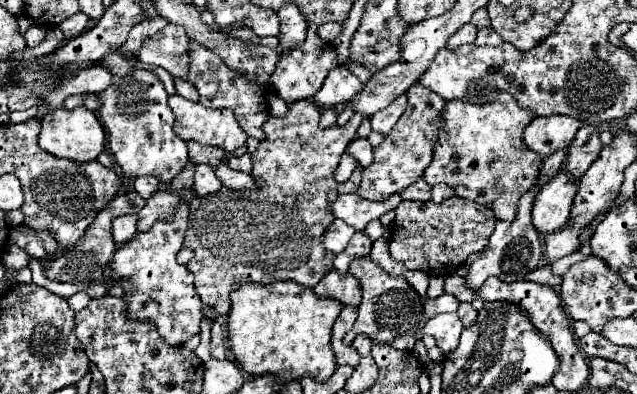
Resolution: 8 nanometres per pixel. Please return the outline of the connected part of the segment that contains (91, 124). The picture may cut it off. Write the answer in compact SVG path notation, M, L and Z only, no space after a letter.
M85 106L67 110L59 108L41 118L41 132L39 132L39 146L59 158L69 158L75 162L89 162L95 160L103 148L105 148L105 132L103 126L99 124L97 116L87 110Z

